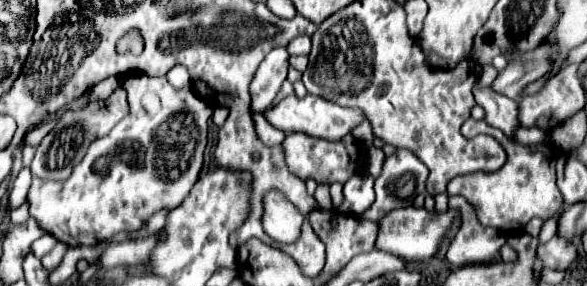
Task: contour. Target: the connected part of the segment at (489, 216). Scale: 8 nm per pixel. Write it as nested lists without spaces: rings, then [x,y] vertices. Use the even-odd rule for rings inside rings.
[[[468,118],[462,124],[462,136],[474,138],[476,134],[488,134],[500,142],[500,146],[506,150],[506,162],[500,170],[494,172],[472,172],[466,176],[456,176],[448,182],[448,194],[460,194],[464,196],[472,206],[482,226],[498,228],[504,234],[520,232],[532,218],[556,218],[562,212],[562,194],[556,186],[556,158],[558,148],[552,142],[542,144],[514,144],[508,140],[502,132],[496,132],[494,128],[488,128],[488,124]]]

